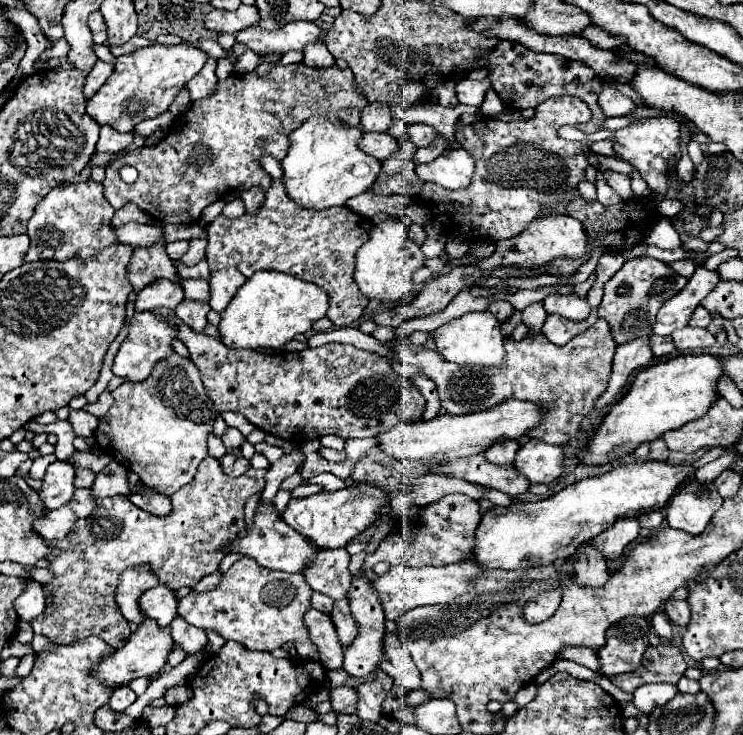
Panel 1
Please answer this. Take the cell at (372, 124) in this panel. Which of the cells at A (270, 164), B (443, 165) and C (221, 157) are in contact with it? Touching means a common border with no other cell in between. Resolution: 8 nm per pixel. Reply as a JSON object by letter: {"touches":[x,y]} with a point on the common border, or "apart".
{"A":"apart","B":"apart","C":{"touches":[360,113]}}

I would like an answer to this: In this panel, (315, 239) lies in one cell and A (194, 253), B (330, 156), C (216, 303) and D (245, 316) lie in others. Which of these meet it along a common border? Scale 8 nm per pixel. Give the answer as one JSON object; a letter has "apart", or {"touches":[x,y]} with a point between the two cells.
{"A":{"touches":[206,247]},"B":{"touches":[301,206]},"C":{"touches":[231,267]},"D":{"touches":[297,278]}}

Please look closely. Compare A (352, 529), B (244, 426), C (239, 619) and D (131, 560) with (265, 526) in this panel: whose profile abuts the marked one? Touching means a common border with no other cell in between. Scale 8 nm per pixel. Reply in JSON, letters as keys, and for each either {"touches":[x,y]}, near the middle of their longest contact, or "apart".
{"A":{"touches":[299,534]},"B":"apart","C":{"touches":[269,568]},"D":{"touches":[227,542]}}

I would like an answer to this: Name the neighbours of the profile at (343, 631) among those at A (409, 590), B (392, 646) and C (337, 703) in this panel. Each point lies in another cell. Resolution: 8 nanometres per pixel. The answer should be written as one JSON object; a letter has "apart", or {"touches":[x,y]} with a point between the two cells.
{"A":"apart","B":"apart","C":"apart"}

